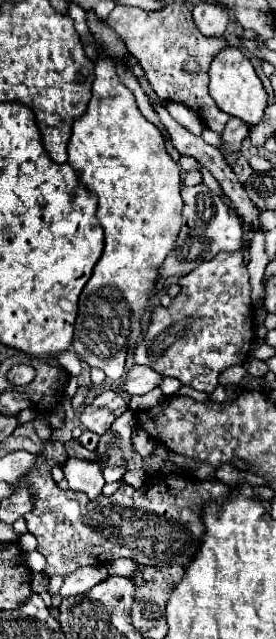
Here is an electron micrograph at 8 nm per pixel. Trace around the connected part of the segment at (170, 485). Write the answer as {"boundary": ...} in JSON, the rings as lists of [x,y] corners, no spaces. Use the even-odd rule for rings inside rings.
{"boundary":[[[49,440],[37,454],[37,466],[31,468],[31,474],[25,474],[17,482],[17,488],[29,488],[31,494],[35,494],[35,506],[23,518],[27,530],[37,538],[37,550],[47,560],[45,576],[69,576],[81,566],[97,566],[121,556],[151,566],[173,562],[187,566],[187,562],[193,560],[203,538],[201,508],[207,500],[213,500],[209,480],[195,480],[191,474],[187,486],[183,472],[167,472],[159,474],[159,486],[139,490],[121,486],[111,496],[89,500],[85,494],[59,490],[51,478],[51,468],[65,464],[65,460],[67,452],[63,444]],[[93,522],[97,522],[99,530]]]}

